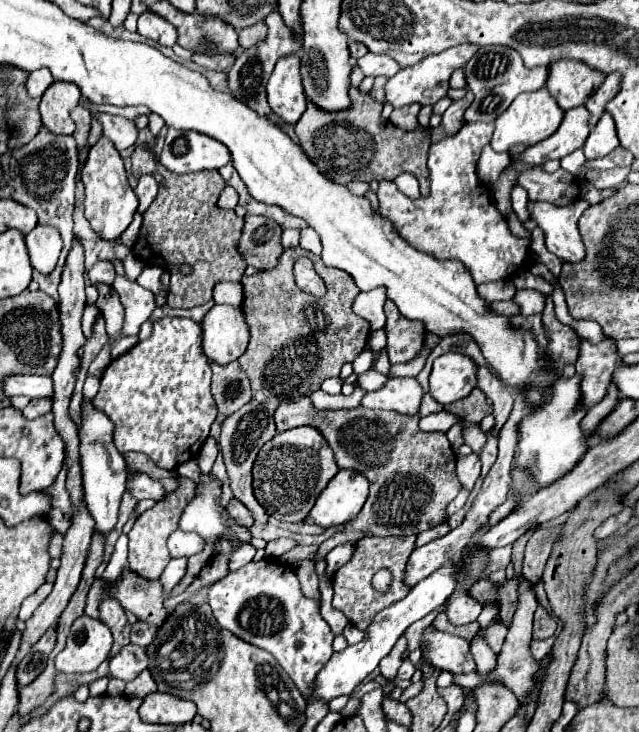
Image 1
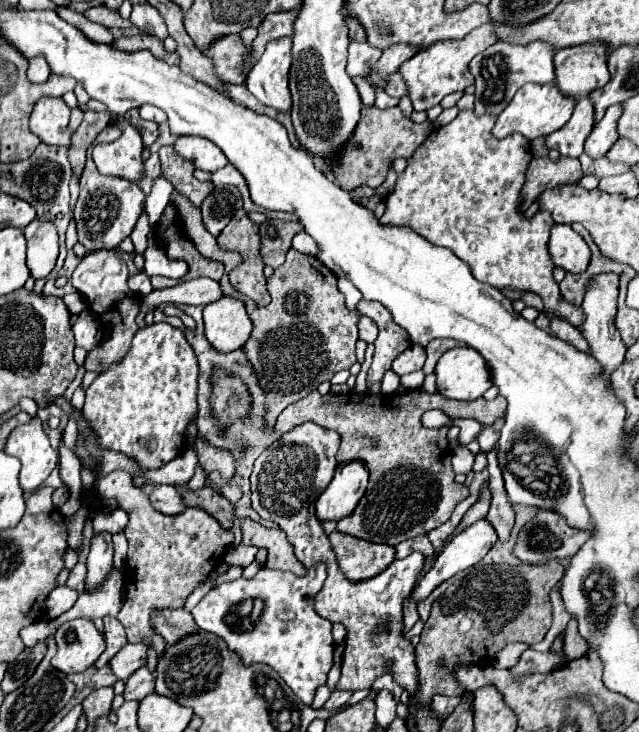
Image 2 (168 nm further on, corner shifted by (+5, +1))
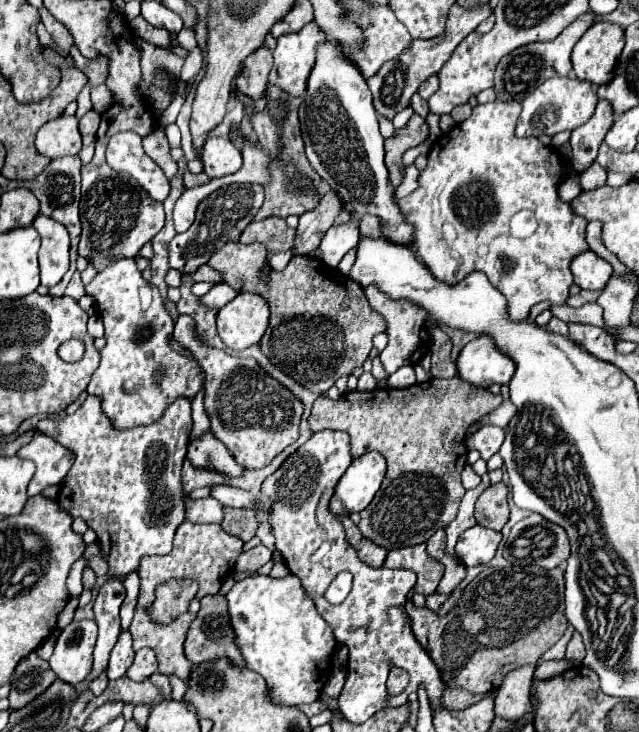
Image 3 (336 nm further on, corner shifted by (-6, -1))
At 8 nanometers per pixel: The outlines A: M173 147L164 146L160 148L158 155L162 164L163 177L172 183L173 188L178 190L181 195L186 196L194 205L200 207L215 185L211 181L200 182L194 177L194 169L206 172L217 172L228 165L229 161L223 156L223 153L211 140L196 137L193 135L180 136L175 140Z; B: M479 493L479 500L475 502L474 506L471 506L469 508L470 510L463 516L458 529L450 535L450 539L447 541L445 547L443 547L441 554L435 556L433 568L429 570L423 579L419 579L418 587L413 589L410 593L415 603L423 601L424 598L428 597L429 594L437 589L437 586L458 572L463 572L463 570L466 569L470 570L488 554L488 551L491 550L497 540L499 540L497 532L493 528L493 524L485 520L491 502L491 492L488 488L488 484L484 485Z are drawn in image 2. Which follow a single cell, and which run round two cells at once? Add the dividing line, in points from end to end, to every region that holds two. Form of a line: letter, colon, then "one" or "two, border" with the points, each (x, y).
A: two, border (173, 147), (178, 153), (189, 159), (195, 167)
B: two, border (484, 519), (477, 519), (469, 523), (461, 531), (452, 534)

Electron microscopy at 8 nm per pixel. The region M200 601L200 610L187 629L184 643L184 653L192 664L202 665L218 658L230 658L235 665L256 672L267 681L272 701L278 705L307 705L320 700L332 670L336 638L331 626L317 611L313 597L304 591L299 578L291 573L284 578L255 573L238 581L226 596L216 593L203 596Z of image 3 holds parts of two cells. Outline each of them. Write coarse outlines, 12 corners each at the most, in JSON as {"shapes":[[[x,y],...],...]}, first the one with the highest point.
{"shapes":[[[299,578],[226,600],[244,668],[278,705],[320,700],[336,638]],[[203,596],[186,633],[194,665],[226,657],[244,667],[226,596]]]}

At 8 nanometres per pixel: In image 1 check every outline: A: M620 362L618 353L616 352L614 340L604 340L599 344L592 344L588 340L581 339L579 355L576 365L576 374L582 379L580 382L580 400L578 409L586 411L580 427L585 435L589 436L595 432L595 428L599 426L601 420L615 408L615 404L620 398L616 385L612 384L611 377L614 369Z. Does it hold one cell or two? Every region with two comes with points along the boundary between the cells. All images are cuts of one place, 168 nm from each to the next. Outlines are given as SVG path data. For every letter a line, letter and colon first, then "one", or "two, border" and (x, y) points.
A: two, border (611, 383), (600, 401), (586, 412)

